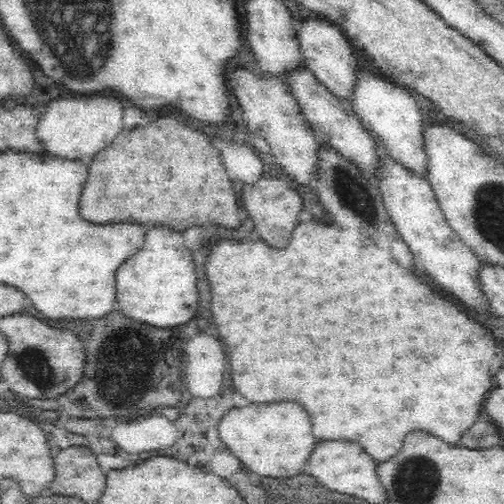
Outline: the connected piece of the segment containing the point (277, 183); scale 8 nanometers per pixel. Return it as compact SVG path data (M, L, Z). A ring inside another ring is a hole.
M264 177L253 184L244 184L240 196L242 196L242 204L248 210L248 216L254 224L254 234L258 234L268 246L282 248L288 240L288 234L296 226L296 212L300 208L298 196L288 190L284 180L264 179Z

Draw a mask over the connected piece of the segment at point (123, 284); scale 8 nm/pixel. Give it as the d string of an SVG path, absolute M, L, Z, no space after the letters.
M150 228L145 232L142 248L136 250L118 270L114 270L114 300L116 310L126 318L144 322L156 328L170 328L186 322L196 310L196 274L192 256L182 246L182 234L166 228Z

